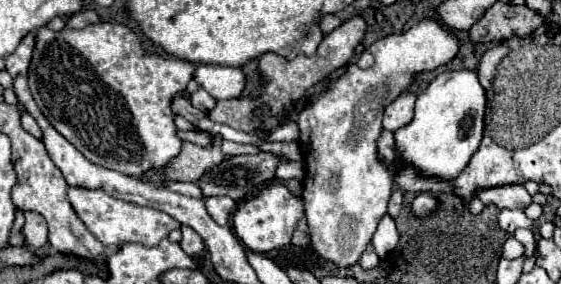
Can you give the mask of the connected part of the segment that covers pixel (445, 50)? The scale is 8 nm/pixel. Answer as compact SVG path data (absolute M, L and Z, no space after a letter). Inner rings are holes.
M425 19L413 25L409 31L399 35L389 35L375 41L371 47L375 57L375 65L371 69L351 69L331 81L325 79L305 93L305 105L297 115L299 125L299 145L303 151L303 159L307 165L307 175L303 183L303 201L305 201L305 217L309 225L309 237L313 251L335 263L337 267L351 267L363 255L363 249L369 245L377 223L387 213L387 203L393 191L391 173L379 163L375 139L381 135L381 117L383 109L397 99L403 91L409 89L413 77L421 71L437 69L439 65L449 63L459 49L459 43L451 31L447 31L437 19Z

